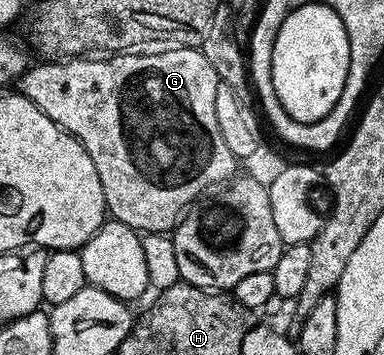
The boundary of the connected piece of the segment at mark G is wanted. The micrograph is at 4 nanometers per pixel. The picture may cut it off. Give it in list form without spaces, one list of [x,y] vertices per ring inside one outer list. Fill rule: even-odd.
[[[175,48],[163,51],[161,54],[147,52],[118,52],[116,55],[84,55],[70,57],[66,60],[50,60],[45,65],[30,64],[19,78],[20,96],[26,97],[43,115],[60,125],[65,132],[70,133],[91,155],[91,163],[95,163],[95,171],[99,171],[99,183],[103,187],[105,207],[108,216],[115,221],[121,221],[127,227],[136,229],[142,234],[169,233],[181,220],[183,214],[192,206],[198,197],[210,187],[220,187],[238,172],[239,158],[233,154],[231,147],[223,139],[223,131],[219,131],[219,119],[215,119],[215,91],[219,84],[215,75],[215,67],[207,63],[204,52],[200,48]]]

